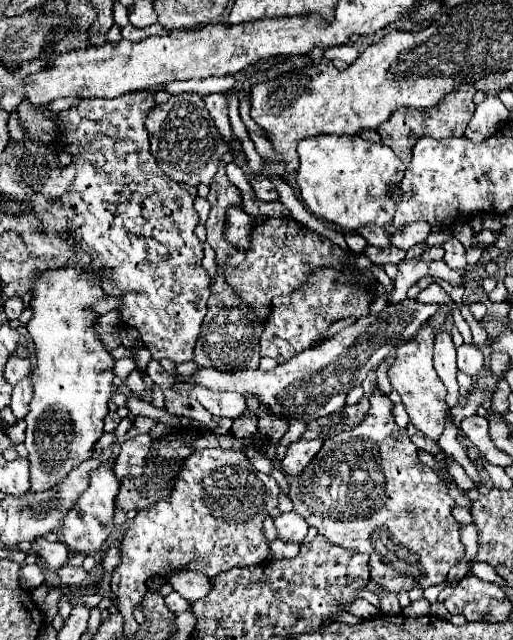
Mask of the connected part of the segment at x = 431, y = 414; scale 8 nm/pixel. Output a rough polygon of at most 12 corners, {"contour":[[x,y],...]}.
{"contour":[[436,331],[400,345],[388,379],[410,423],[438,441],[448,417]]}

